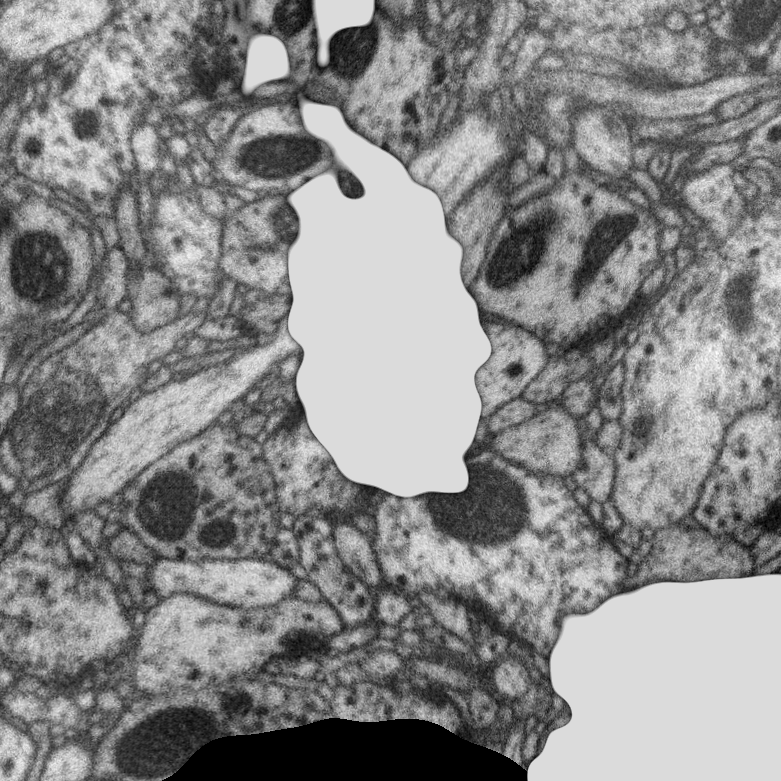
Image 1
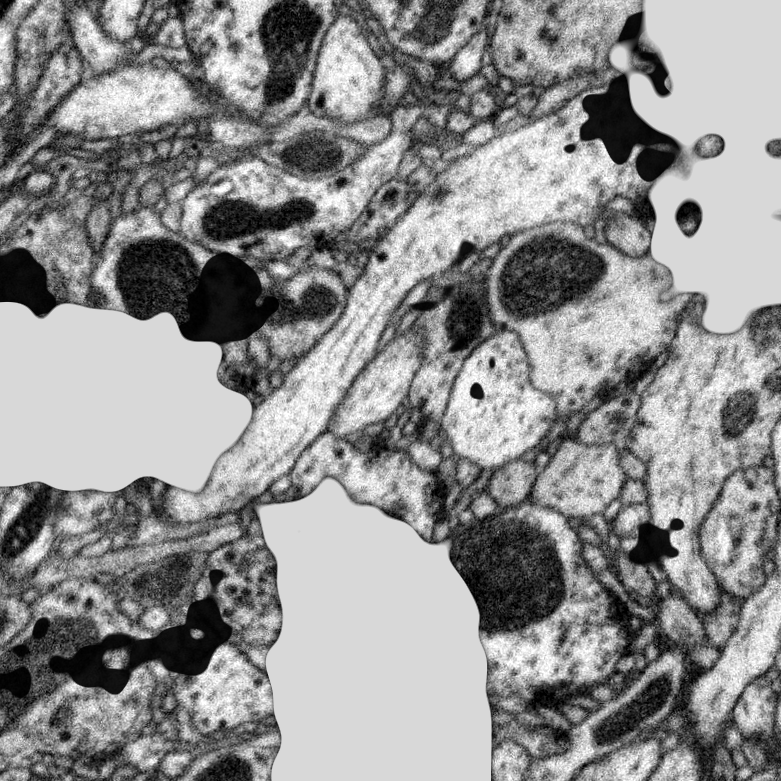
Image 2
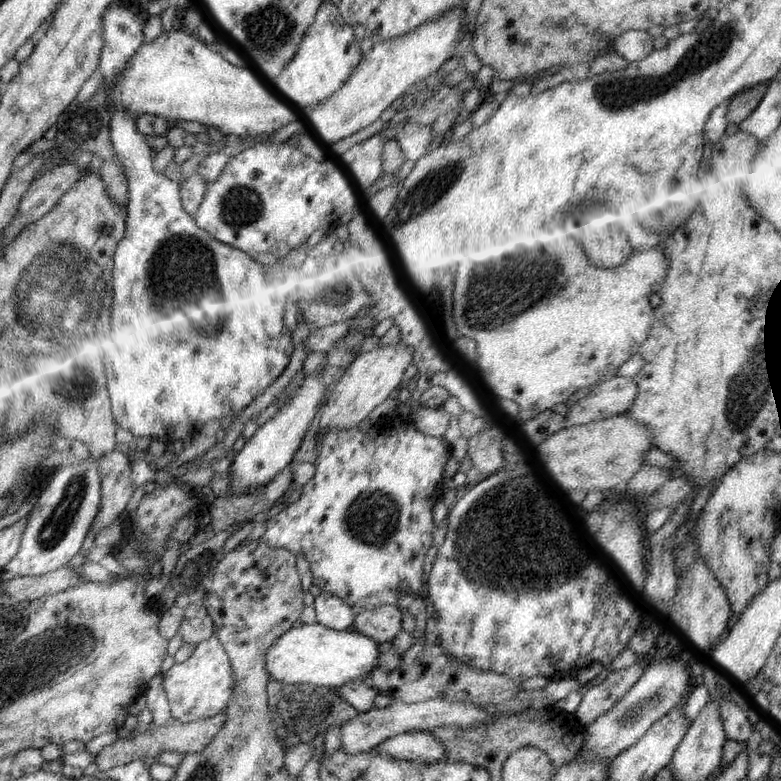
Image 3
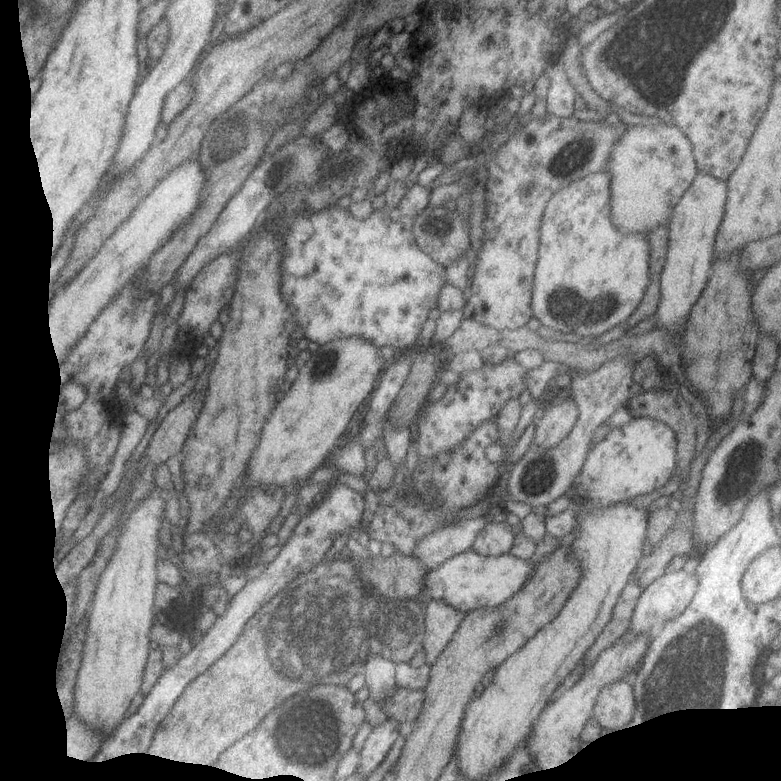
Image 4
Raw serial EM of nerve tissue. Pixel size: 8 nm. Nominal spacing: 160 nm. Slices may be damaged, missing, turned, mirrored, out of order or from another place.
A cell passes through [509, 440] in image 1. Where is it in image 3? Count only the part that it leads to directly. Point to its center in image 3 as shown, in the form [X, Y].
[593, 454]

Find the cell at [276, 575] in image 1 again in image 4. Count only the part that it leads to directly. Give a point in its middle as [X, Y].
[470, 582]

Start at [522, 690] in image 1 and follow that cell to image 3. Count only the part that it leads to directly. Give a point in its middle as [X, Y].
[526, 773]

